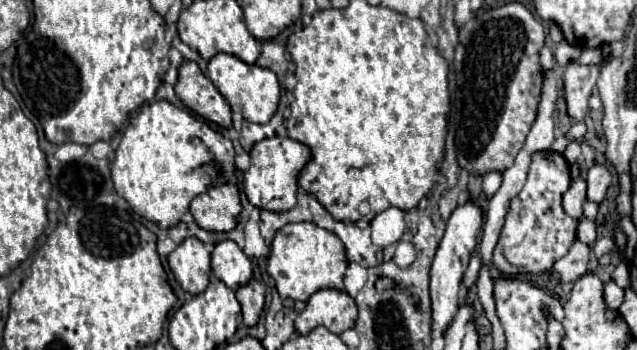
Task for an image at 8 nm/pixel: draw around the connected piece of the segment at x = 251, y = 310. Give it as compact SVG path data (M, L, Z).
M251 280L247 286L241 286L237 290L237 300L243 310L245 326L255 326L265 306L265 286L257 280Z

